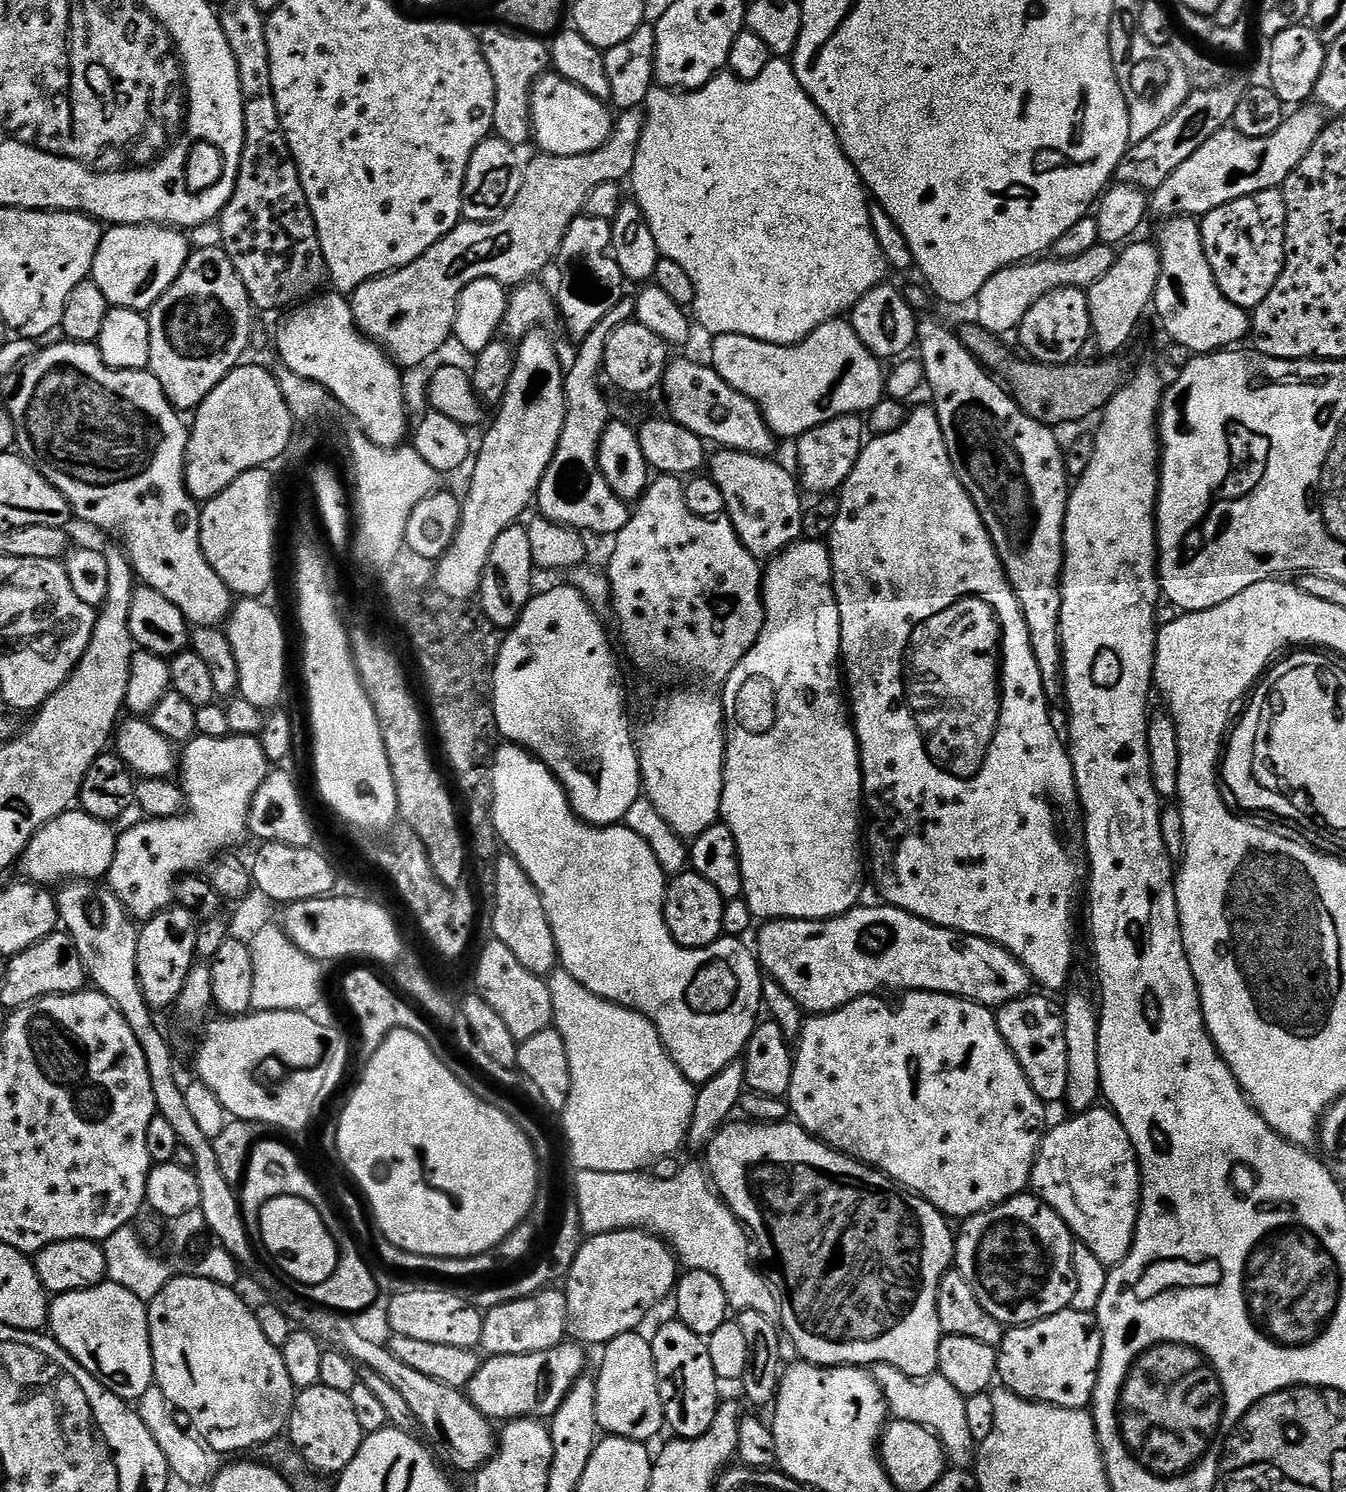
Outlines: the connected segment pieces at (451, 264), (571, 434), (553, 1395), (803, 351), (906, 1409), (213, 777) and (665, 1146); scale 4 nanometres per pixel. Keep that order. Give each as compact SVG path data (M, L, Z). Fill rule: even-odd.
M629 108L621 111L614 120L614 131L612 137L608 139L602 146L598 146L598 150L587 152L586 154L574 154L573 156L550 156L547 154L536 154L532 161L527 161L524 168L524 177L522 178L522 186L518 190L518 198L514 198L514 202L510 202L510 210L506 210L506 214L502 214L496 220L487 220L481 224L473 224L471 222L461 222L450 234L446 234L434 246L430 246L430 250L426 250L426 254L422 254L414 262L410 262L404 268L398 268L395 272L389 272L386 276L378 276L375 280L367 280L362 282L362 286L358 286L355 292L351 293L350 303L352 305L352 318L356 321L357 328L364 333L368 339L373 340L375 344L379 344L401 369L418 366L419 364L427 364L432 360L431 356L443 346L447 340L451 341L454 336L456 327L456 304L460 300L462 290L466 290L466 286L470 286L470 282L478 282L478 278L490 278L496 280L499 284L505 286L515 286L531 281L544 267L551 265L556 258L556 251L562 246L562 238L566 238L566 230L570 226L570 222L574 222L574 218L584 212L586 202L590 198L590 194L594 194L594 190L603 184L620 184L627 181L631 177L634 170L634 158L638 158L638 142L642 142L642 130L646 116L640 108Z
M631 299L621 300L586 338L579 341L576 361L567 365L564 373L564 393L566 394L566 422L562 426L562 436L558 438L558 446L554 450L554 458L546 470L536 492L534 501L539 515L556 524L564 524L574 528L581 534L601 532L611 537L622 531L630 515L630 508L623 500L619 500L610 490L606 478L598 463L598 450L604 429L610 423L608 416L608 400L600 389L602 369L606 354L606 338L618 326L629 323L634 316L634 304Z
M565 1342L538 1354L487 1357L466 1386L467 1398L492 1422L550 1418L562 1406L578 1377L585 1375L584 1352L581 1345Z
M837 318L827 320L822 326L818 326L818 330L814 330L804 340L798 344L767 344L761 340L755 340L749 336L739 336L738 334L726 334L725 336L715 337L711 341L712 344L712 360L711 367L715 368L716 373L726 381L734 390L738 390L742 395L750 397L756 405L760 407L760 412L764 416L764 420L768 424L768 429L777 437L792 436L791 438L799 438L802 434L806 434L810 430L814 430L818 426L822 426L826 422L830 422L839 416L855 416L857 414L867 414L872 411L874 406L878 406L880 400L885 399L885 381L886 368L876 355L867 348L862 342L862 338L858 338L858 334L852 328L851 323L847 319Z
M882 1364L875 1369L874 1379L884 1392L889 1413L895 1419L918 1422L918 1426L933 1432L942 1442L944 1455L953 1469L968 1470L973 1467L978 1441L972 1437L970 1426L966 1423L966 1398L958 1390L954 1390L954 1386L950 1386L944 1376L937 1374L929 1376L925 1381L914 1380L897 1368Z
M197 735L195 738L188 741L183 745L183 754L178 760L179 775L184 775L182 779L182 787L184 789L184 802L186 811L183 815L171 816L168 820L157 820L155 818L145 819L145 824L136 824L133 828L128 828L125 832L121 831L116 838L116 853L114 854L114 862L110 866L106 877L107 887L111 888L112 893L118 897L124 904L124 909L128 911L128 915L137 922L147 922L163 913L165 910L173 907L176 899L176 886L178 878L183 877L185 874L196 874L200 871L199 868L207 869L227 848L232 848L235 844L240 844L244 839L249 839L250 833L248 831L248 815L250 814L250 806L254 802L254 794L258 794L258 786L262 786L262 782L268 777L270 765L266 754L262 750L259 739L255 736L219 736L218 738L206 738L205 736Z
M557 970L547 977L547 981L550 1002L554 1002L554 1027L558 1034L562 1034L562 1042L566 1042L566 1058L570 1058L570 1098L562 1119L573 1169L614 1174L644 1172L662 1158L676 1156L688 1138L697 1089L670 1058L658 1030L641 1012L603 1000L583 988L569 972Z

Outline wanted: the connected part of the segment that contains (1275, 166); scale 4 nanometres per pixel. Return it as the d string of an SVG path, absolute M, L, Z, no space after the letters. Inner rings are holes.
M1300 106L1289 111L1282 126L1266 138L1246 138L1229 126L1223 128L1214 138L1202 142L1162 186L1158 186L1150 196L1150 208L1160 218L1191 216L1202 218L1210 210L1228 204L1238 198L1252 196L1255 192L1265 192L1267 188L1279 189L1286 178L1306 158L1310 146L1326 127L1326 116L1319 107Z

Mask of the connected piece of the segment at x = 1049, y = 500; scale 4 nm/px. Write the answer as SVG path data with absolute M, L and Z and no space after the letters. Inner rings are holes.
M921 319L918 324L919 348L918 359L924 365L926 388L932 391L931 403L942 426L956 477L970 494L990 534L1004 573L1008 575L1010 586L1022 606L1030 634L1030 646L1042 674L1044 692L1049 701L1056 702L1059 696L1061 699L1065 695L1064 649L1060 647L1060 576L1064 572L1064 519L1070 495L1070 477L1065 471L1062 444L1060 446L1056 441L1052 433L1055 431L1049 425L1039 424L1017 406L1016 401L993 379L988 369L973 358L970 350L966 350L955 331L943 328L936 320Z

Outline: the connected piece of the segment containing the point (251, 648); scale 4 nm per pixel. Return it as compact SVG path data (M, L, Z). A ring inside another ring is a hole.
M240 598L228 613L226 631L234 659L238 662L239 695L262 710L272 710L284 696L284 671L288 668L288 644L284 641L284 624L276 612L260 598Z

